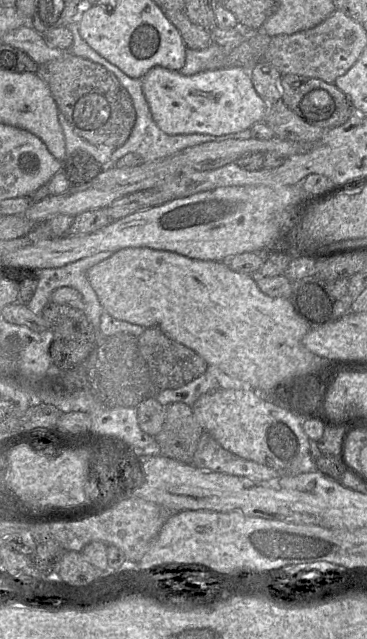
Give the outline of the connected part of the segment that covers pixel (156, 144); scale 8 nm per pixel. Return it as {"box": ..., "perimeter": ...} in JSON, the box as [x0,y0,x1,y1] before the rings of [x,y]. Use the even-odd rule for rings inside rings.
{"box":[66,19,252,169],"perimeter":[[[77,19],[67,23],[66,26],[72,33],[73,43],[69,50],[70,53],[88,59],[94,63],[97,63],[108,71],[113,73],[116,78],[119,80],[121,85],[128,91],[134,108],[136,112],[136,121],[132,132],[128,138],[128,140],[120,147],[114,149],[110,160],[107,164],[103,165],[103,169],[109,169],[115,167],[115,164],[120,160],[123,156],[128,153],[134,153],[140,156],[143,162],[152,162],[157,159],[162,159],[165,157],[169,157],[174,155],[188,147],[192,147],[205,142],[220,142],[229,139],[250,139],[252,138],[251,129],[246,129],[244,131],[238,133],[231,133],[226,135],[214,136],[214,135],[206,135],[206,134],[179,134],[179,135],[169,135],[163,132],[158,125],[155,123],[151,110],[149,108],[148,102],[145,98],[143,87],[142,87],[142,79],[131,78],[126,75],[123,71],[121,71],[117,66],[113,65],[101,55],[99,55],[94,49],[92,49],[81,37],[79,32],[79,25]]]}

